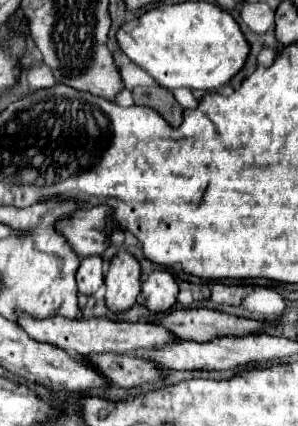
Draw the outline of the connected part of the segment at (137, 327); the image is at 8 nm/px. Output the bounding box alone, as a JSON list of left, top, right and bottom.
[18,316,178,356]

